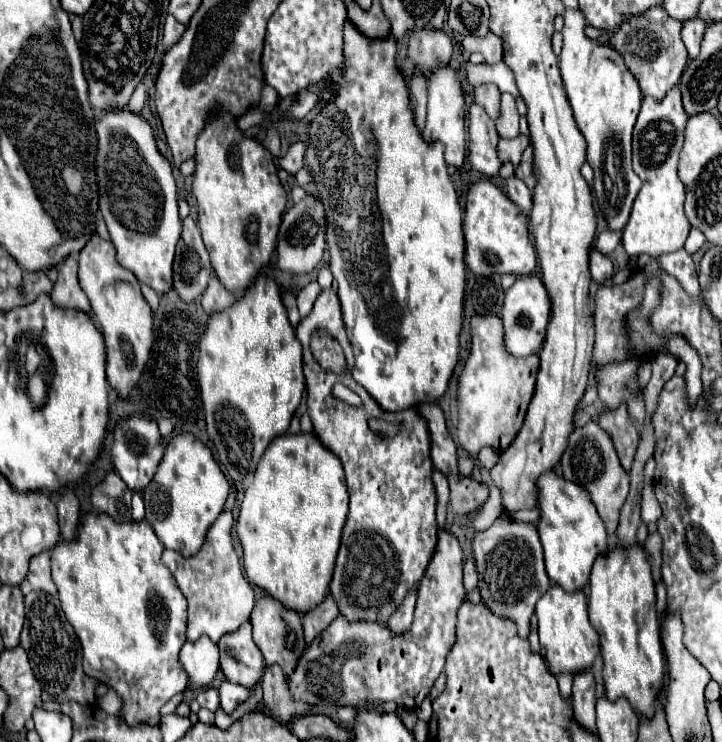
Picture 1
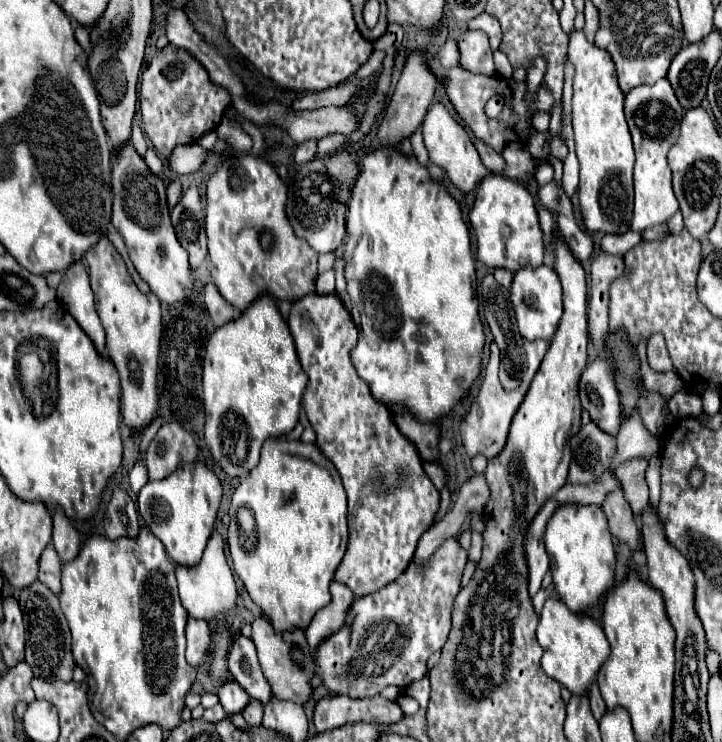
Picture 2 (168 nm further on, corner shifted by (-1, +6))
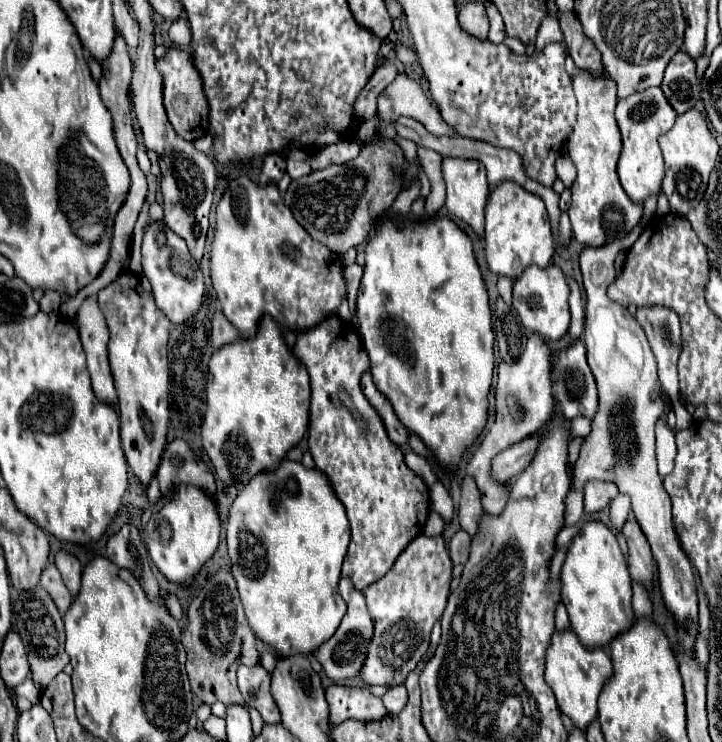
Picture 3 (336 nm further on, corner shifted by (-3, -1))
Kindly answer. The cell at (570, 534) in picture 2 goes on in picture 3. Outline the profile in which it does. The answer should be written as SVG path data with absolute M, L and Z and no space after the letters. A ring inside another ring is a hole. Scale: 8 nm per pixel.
M587 521L569 545L561 569L561 601L569 611L571 631L587 649L603 649L635 623L631 609L631 577L615 535L599 521Z

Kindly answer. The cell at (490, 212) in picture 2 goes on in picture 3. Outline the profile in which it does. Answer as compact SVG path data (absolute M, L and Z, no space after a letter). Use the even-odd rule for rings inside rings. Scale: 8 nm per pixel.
M513 181L499 183L485 207L485 255L489 269L495 275L517 279L523 269L531 263L547 267L555 253L555 237L547 219L547 209L543 199L525 191Z

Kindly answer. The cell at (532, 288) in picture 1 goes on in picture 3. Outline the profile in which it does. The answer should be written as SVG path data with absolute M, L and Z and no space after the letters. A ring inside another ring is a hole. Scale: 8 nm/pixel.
M535 265L527 267L527 271L523 271L523 275L513 285L513 307L519 313L525 329L551 341L561 339L567 333L569 323L571 323L569 285L561 267L557 265L549 265L545 269L535 267Z

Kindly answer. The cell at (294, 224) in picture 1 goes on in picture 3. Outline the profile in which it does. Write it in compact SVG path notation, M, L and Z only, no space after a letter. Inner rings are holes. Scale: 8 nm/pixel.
M371 141L361 147L361 153L355 159L343 165L329 165L301 179L293 179L283 197L285 205L315 241L343 255L349 247L357 247L369 237L377 219L389 215L393 199L401 191L391 165L401 159L403 149L395 145L395 141Z

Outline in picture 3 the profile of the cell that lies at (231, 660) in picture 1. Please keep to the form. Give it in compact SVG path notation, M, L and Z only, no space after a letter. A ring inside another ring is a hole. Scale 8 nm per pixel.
M241 665L237 669L237 683L247 707L255 707L265 723L281 723L279 707L273 695L269 695L271 675L261 665Z

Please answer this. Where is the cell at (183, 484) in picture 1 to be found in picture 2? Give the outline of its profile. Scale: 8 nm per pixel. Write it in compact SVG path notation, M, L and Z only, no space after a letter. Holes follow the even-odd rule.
M203 462L181 464L165 480L147 482L139 492L139 514L149 530L163 542L169 558L175 564L193 566L201 560L205 544L213 532L223 486L215 472Z

